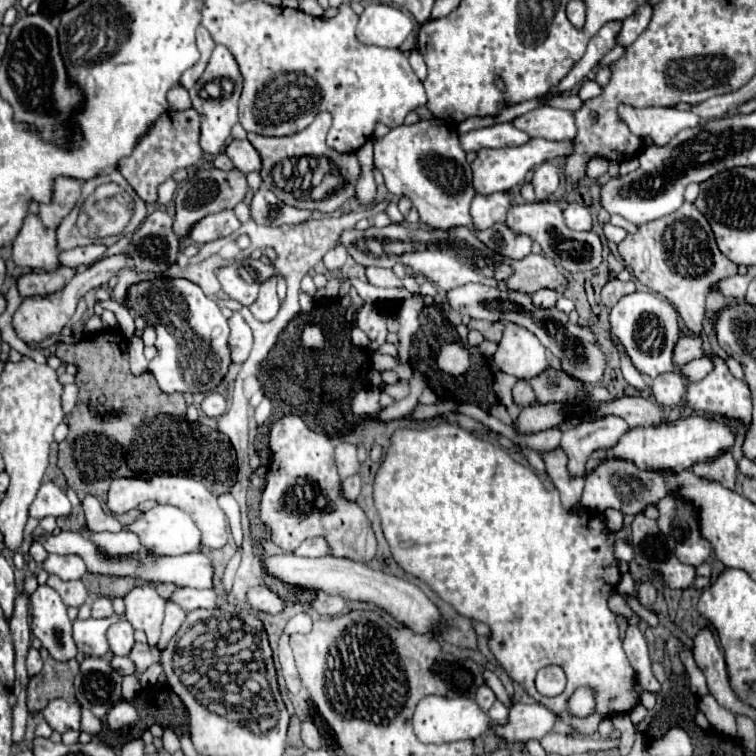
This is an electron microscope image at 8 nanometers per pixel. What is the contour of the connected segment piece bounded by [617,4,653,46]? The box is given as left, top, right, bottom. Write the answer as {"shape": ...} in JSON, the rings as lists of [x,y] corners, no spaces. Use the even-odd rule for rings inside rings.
{"shape":[[[643,4],[641,8],[637,8],[637,12],[633,12],[633,16],[629,16],[629,20],[623,22],[621,32],[617,34],[617,44],[619,46],[633,44],[637,40],[637,36],[647,28],[651,14],[653,14],[653,10],[649,4]]]}

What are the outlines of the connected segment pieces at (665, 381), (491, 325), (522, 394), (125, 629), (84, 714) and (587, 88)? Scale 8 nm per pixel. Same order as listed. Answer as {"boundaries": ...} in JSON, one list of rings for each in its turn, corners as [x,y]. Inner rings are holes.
{"boundaries":[[[[667,372],[653,380],[651,392],[659,404],[675,406],[681,402],[681,398],[685,394],[685,382],[679,372]]],[[[473,320],[471,328],[479,330],[483,334],[485,340],[491,340],[491,342],[499,342],[501,340],[501,334],[503,334],[503,324],[501,322],[489,322],[489,320]]],[[[519,380],[513,388],[513,402],[519,406],[531,406],[535,404],[535,392],[529,388],[525,380]]],[[[119,620],[119,622],[111,624],[107,630],[107,640],[109,640],[109,648],[115,656],[127,656],[135,644],[131,624],[127,620]]],[[[81,708],[81,730],[87,734],[97,734],[101,730],[101,720],[87,708]]],[[[585,80],[583,82],[583,86],[579,88],[579,98],[581,100],[589,100],[589,98],[595,98],[595,96],[599,96],[601,94],[601,86],[595,82],[595,80]]]]}

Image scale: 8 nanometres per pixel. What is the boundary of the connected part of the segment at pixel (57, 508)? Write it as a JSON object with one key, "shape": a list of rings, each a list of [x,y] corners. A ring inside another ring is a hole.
{"shape":[[[47,482],[47,484],[41,484],[37,498],[31,504],[29,514],[37,520],[41,520],[45,516],[55,516],[55,518],[69,516],[71,514],[71,502],[63,490],[59,490],[53,482]]]}

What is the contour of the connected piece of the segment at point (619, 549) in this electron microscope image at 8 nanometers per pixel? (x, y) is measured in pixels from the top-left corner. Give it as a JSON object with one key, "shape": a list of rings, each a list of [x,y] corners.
{"shape":[[[617,540],[617,542],[613,544],[613,552],[615,552],[615,558],[617,558],[617,560],[625,560],[625,562],[631,562],[631,560],[633,560],[631,546],[629,546],[629,542],[625,542],[625,540]]]}

